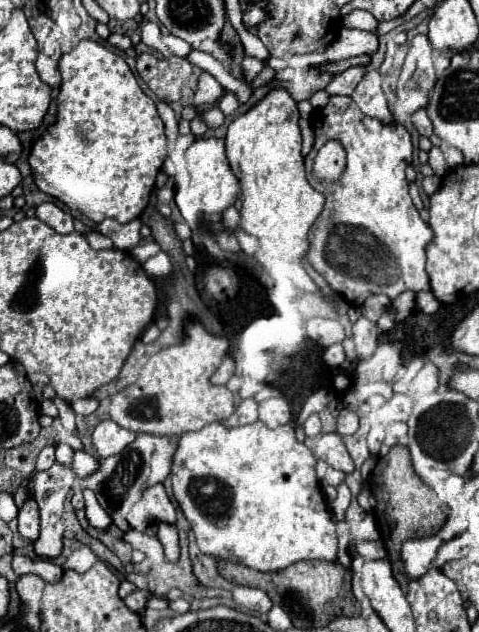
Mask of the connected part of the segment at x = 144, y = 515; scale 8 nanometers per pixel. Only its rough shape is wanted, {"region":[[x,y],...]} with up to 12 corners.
{"region":[[162,483],[148,487],[132,507],[132,529],[152,521],[176,521],[176,511]]}

